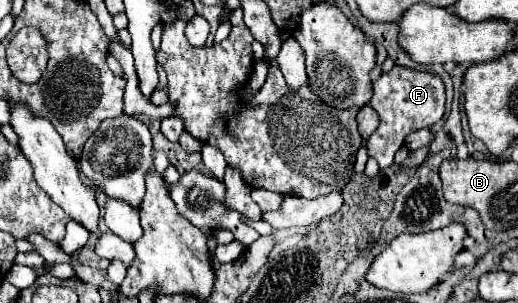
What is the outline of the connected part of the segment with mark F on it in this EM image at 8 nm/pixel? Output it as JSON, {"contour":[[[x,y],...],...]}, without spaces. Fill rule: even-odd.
{"contour":[[[394,65],[388,73],[380,75],[374,81],[374,95],[370,99],[370,105],[380,115],[380,125],[368,139],[366,147],[370,157],[378,161],[380,169],[386,169],[394,163],[394,153],[404,145],[406,137],[412,131],[430,129],[434,123],[438,123],[444,117],[446,111],[444,81],[436,73]]]}

